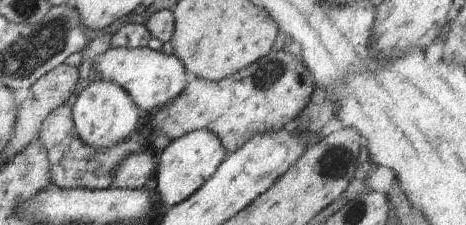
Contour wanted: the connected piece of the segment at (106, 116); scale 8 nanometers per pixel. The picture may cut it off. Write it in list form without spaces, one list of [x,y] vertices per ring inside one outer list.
[[[91,79],[91,83],[80,92],[71,108],[80,140],[97,151],[111,150],[141,128],[140,109],[124,88],[120,88],[119,84],[112,84],[110,80]]]

